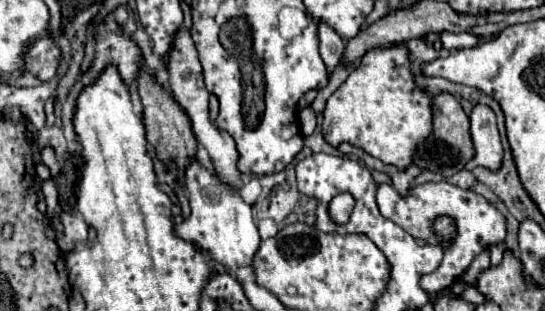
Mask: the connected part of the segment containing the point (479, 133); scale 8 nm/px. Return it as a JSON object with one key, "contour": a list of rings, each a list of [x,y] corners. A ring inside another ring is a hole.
{"contour":[[[475,104],[469,118],[475,156],[465,165],[465,169],[472,171],[475,166],[483,166],[493,172],[499,170],[503,162],[503,146],[495,112],[485,104]]]}

